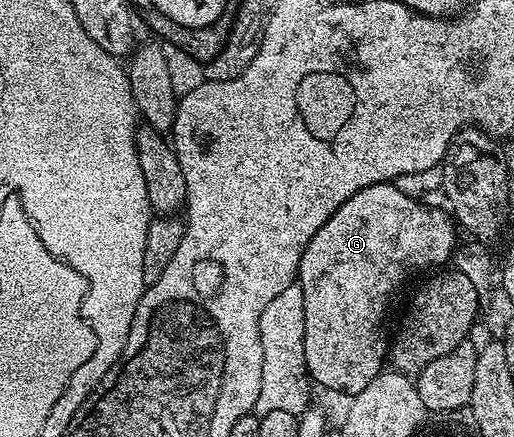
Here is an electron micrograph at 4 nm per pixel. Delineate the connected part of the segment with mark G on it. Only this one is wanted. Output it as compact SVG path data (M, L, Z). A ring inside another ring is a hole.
M392 182L373 184L356 194L352 194L352 198L348 198L348 202L344 202L344 206L340 206L336 210L336 214L332 214L332 218L328 218L328 222L324 222L324 226L320 226L320 230L316 230L312 242L308 242L308 246L300 258L296 283L300 286L300 290L304 290L304 362L306 363L306 373L309 374L311 381L317 387L319 384L320 387L327 388L330 392L343 392L346 398L353 398L360 390L364 390L364 386L368 386L368 382L372 382L372 378L376 378L387 363L388 340L387 337L382 337L382 319L386 316L386 303L389 302L394 288L401 286L402 275L405 274L406 268L435 267L434 269L437 269L442 266L437 266L437 264L442 264L445 260L447 263L453 257L456 251L456 245L454 245L456 224L451 213L445 207L442 207L443 209L429 208L426 204L429 203L419 202L413 196L404 195Z

